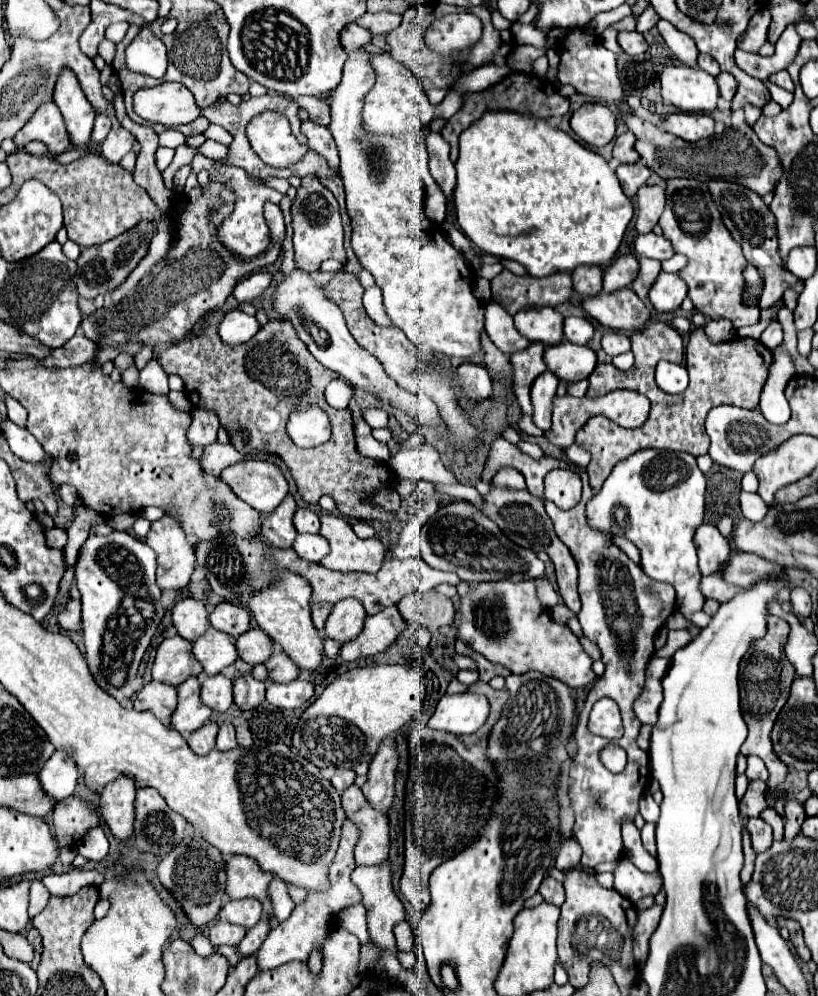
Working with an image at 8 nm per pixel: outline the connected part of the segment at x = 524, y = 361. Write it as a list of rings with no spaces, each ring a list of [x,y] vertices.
[[[531,343],[527,349],[517,351],[515,355],[511,355],[511,363],[513,363],[513,391],[519,399],[521,411],[523,415],[533,415],[533,405],[531,405],[531,385],[537,379],[537,375],[541,375],[547,367],[543,361],[543,343]]]

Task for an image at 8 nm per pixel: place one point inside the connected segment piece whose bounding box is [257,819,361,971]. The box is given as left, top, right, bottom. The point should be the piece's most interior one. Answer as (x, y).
(310, 923)

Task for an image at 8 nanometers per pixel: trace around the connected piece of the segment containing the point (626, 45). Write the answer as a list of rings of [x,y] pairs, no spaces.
[[[621,31],[619,45],[627,55],[641,55],[647,51],[647,43],[645,43],[643,35],[637,31]]]

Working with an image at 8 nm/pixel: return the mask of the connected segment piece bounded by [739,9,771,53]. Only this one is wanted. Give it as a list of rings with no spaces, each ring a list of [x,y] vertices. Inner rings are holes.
[[[767,9],[755,13],[739,41],[739,47],[745,47],[745,51],[753,51],[757,53],[759,47],[767,41],[767,29],[769,29],[769,23],[771,23],[771,15]]]

